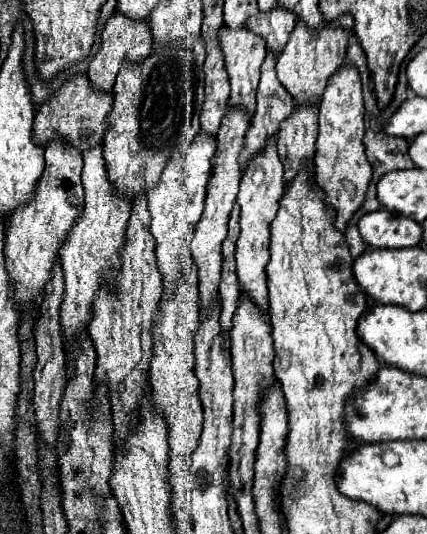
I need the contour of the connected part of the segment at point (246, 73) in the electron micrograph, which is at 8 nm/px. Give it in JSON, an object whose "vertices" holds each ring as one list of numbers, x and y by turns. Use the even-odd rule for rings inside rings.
{"vertices":[[222,27,220,29,220,49,224,55,224,67,228,71,228,79,230,79,230,99,228,99,228,107,230,109,244,109,250,113,250,117,254,115,256,109,256,89,258,89,258,81,260,81,260,65,266,57,266,47,264,47,264,39,260,39,256,33,252,33,250,29,242,27,242,29,228,29]]}

